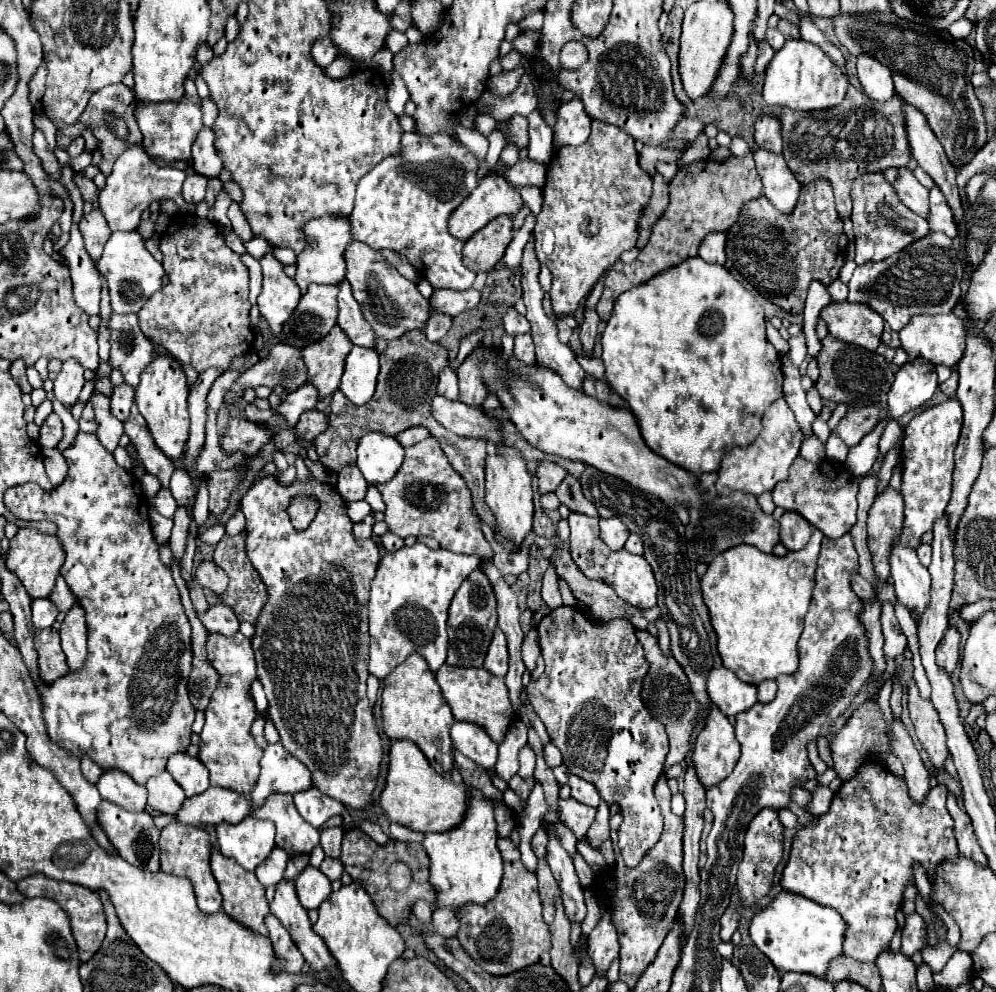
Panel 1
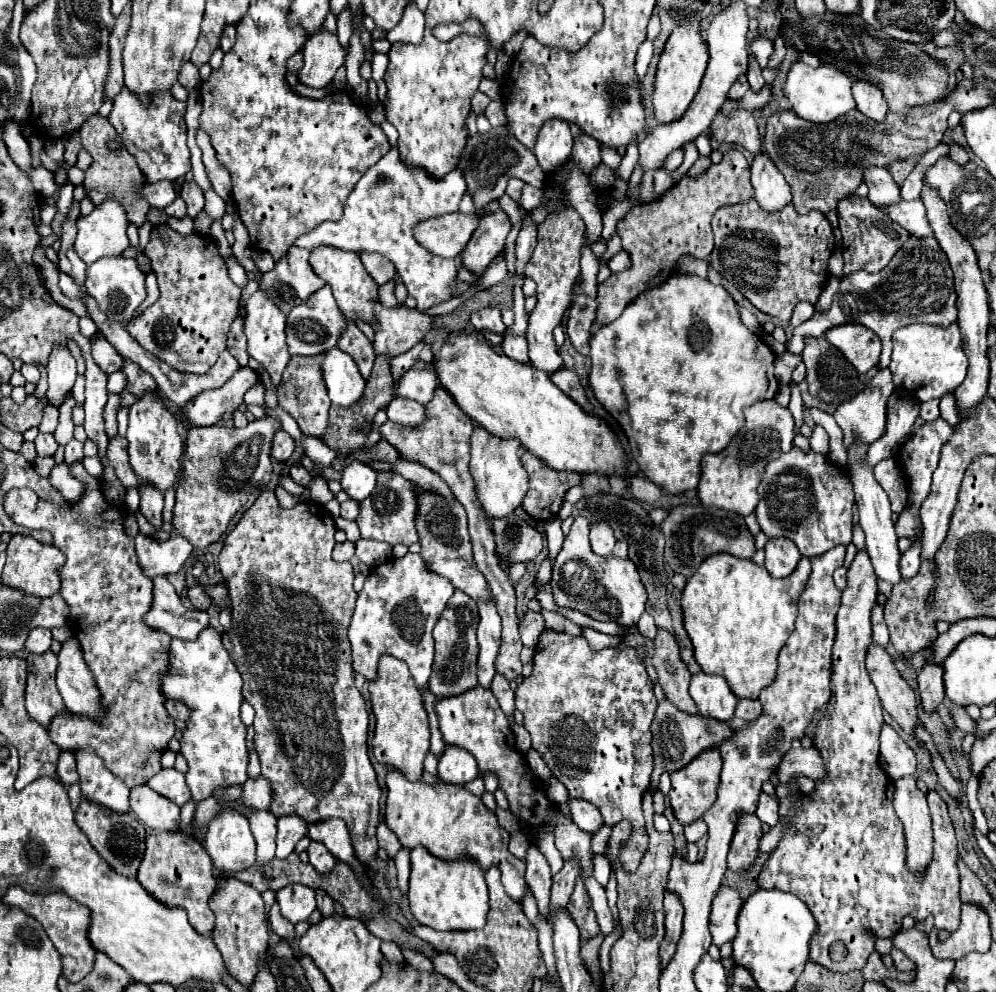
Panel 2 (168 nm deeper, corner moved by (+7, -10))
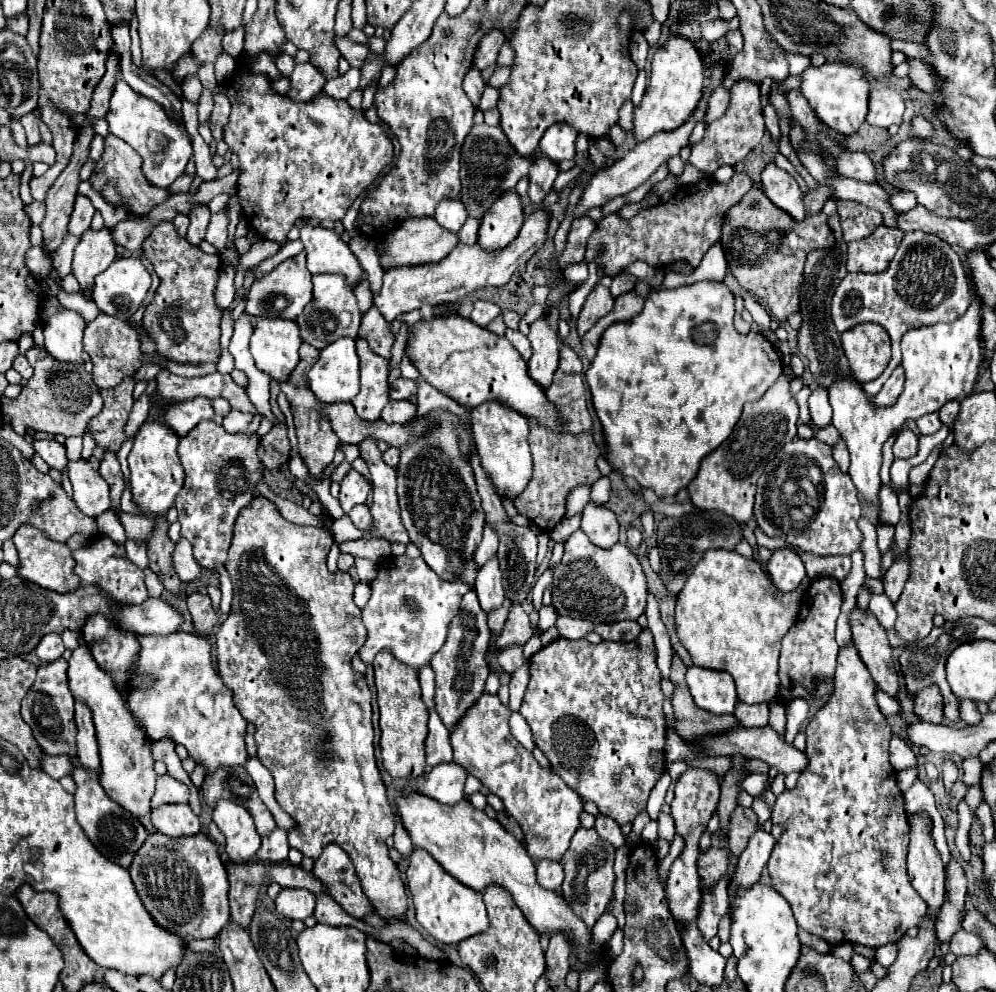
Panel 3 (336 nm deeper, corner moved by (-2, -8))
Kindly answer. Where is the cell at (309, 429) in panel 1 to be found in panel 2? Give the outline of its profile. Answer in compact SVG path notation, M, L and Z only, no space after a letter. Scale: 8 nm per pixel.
M276 432L276 436L272 438L272 458L278 462L286 462L292 456L294 448L296 444L286 432Z

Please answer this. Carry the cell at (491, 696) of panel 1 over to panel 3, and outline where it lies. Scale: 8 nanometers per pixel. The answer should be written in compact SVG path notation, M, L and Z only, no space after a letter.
M483 694L475 706L471 706L465 716L461 718L461 722L457 722L457 726L453 726L451 730L451 746L453 746L453 754L455 754L455 762L461 762L461 766L465 766L465 770L473 776L477 776L493 794L497 794L503 804L507 814L511 814L523 828L524 843L529 856L533 860L559 860L565 850L569 848L569 842L575 834L575 830L579 828L579 812L583 808L583 800L549 768L541 768L537 764L537 760L533 758L533 754L529 750L525 750L511 734L509 730L509 708L505 708L499 700L497 694Z

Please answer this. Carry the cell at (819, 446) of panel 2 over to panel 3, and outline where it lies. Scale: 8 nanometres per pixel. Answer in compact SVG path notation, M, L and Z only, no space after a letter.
M825 388L813 390L809 398L809 410L811 410L811 420L815 422L815 426L825 428L831 424L831 406L829 406L829 396Z

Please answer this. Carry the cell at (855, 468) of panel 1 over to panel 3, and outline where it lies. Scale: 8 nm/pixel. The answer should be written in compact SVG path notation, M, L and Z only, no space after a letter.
M901 430L893 446L895 458L911 458L917 454L917 436L913 430Z

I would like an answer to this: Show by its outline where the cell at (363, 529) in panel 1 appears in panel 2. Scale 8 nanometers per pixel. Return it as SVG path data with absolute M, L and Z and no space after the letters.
M344 542L344 544L336 544L332 558L336 562L352 562L354 560L354 544L352 542Z

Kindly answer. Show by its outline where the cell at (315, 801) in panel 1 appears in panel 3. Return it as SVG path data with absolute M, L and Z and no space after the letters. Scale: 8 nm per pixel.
M277 828L273 830L273 834L267 834L263 838L263 844L261 844L261 850L257 852L257 858L253 860L271 860L271 862L277 862L277 860L285 860L287 854L289 854L289 840L287 840L287 830L283 828Z

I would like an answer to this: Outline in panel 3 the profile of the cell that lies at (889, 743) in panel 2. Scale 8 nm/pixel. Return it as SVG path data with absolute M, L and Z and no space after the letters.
M901 736L891 738L889 746L889 760L895 770L907 770L907 768L917 768L917 754L911 750L909 742Z

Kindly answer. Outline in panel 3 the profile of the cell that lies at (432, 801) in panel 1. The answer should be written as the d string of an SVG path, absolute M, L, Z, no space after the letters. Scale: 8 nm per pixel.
M421 792L397 796L397 816L409 832L413 846L427 850L451 876L473 890L483 890L489 886L489 882L507 888L515 904L523 910L525 918L539 934L553 934L559 930L567 932L573 946L577 946L577 956L583 962L587 960L587 948L591 948L591 932L557 892L545 890L537 884L535 864L529 858L525 846L517 842L497 820L489 818L483 810L477 810L467 798L457 802L457 806L445 806Z

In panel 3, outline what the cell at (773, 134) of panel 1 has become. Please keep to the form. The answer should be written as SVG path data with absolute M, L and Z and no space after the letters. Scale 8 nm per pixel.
M739 80L733 86L733 104L719 120L707 124L705 138L699 144L691 146L689 162L707 174L715 172L721 164L733 166L733 164L741 162L761 142L763 134L765 134L765 120L761 114L759 84L753 80Z

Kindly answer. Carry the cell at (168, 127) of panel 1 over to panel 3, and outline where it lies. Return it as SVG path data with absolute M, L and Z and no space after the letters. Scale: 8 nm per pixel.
M119 80L113 90L107 122L109 132L123 138L143 158L143 174L153 186L167 188L185 172L185 166L193 156L193 146L183 122L171 118L159 102L137 94L123 80Z

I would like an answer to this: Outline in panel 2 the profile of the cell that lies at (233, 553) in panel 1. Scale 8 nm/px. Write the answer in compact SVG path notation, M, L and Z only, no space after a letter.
M218 584L218 586L206 586L205 592L210 594L212 600L216 600L216 604L220 608L230 608L230 596L228 596L228 588L226 584Z

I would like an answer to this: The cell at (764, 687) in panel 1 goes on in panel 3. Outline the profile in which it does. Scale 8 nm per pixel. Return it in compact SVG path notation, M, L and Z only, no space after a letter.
M737 702L735 718L745 728L763 726L763 724L767 724L767 718L769 718L769 704L745 704L745 702Z

